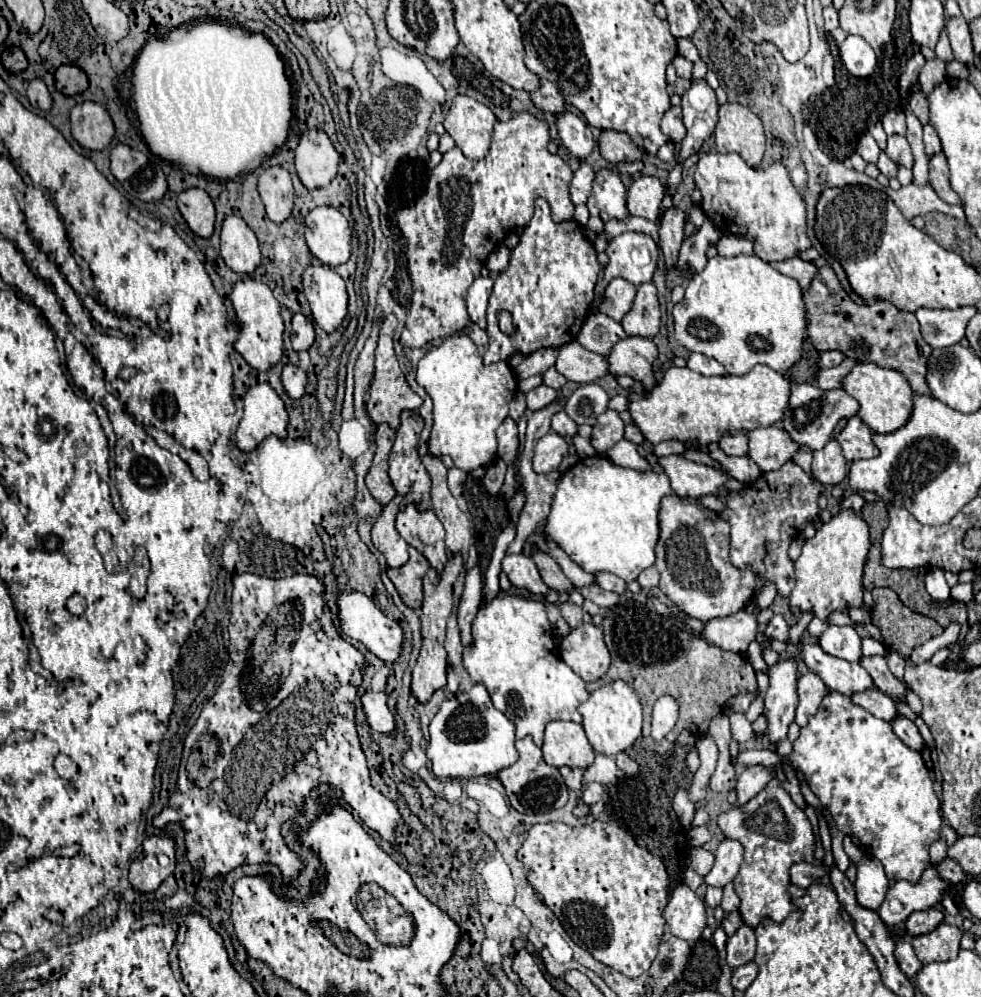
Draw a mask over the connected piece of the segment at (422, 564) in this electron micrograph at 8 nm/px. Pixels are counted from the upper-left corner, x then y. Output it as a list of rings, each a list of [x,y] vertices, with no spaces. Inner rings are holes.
[[[413,546],[409,548],[409,562],[403,564],[401,568],[389,568],[387,576],[391,578],[391,582],[395,584],[397,592],[401,594],[403,602],[411,608],[421,608],[423,602],[423,588],[421,588],[421,580],[425,576],[425,572],[429,570],[429,562],[427,558],[417,552]]]

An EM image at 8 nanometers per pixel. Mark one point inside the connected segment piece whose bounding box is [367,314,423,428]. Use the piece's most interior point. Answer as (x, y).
(390, 393)

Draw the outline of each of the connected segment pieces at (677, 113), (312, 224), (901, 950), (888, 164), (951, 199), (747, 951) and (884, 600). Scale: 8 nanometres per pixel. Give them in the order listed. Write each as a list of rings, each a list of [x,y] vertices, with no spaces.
[[[671,106],[663,120],[661,120],[661,132],[675,144],[681,144],[685,138],[685,126],[681,118],[681,106]]]
[[[321,206],[307,214],[305,240],[311,254],[327,266],[345,264],[351,256],[351,226],[333,206]]]
[[[907,938],[897,940],[897,944],[895,944],[895,958],[899,962],[899,968],[907,974],[909,980],[913,980],[915,974],[923,968],[923,964],[917,960],[917,956],[915,956],[915,952],[913,952],[913,948],[911,948]]]
[[[881,152],[879,154],[879,160],[877,160],[877,164],[875,164],[877,168],[879,168],[879,172],[881,174],[885,174],[887,178],[895,178],[897,176],[897,164],[891,160],[891,158],[887,158],[887,154],[885,152]]]
[[[935,154],[929,160],[929,184],[937,192],[937,196],[947,204],[961,204],[961,198],[951,190],[949,184],[949,168],[945,154]]]
[[[743,924],[729,940],[727,940],[727,964],[731,968],[739,968],[755,958],[755,932],[751,926]]]
[[[875,588],[871,594],[873,594],[873,600],[875,600],[873,610],[871,610],[871,620],[873,620],[875,626],[881,628],[885,644],[887,644],[887,650],[893,650],[899,656],[907,658],[913,652],[915,646],[921,646],[929,638],[941,634],[941,626],[933,618],[909,610],[891,588]]]

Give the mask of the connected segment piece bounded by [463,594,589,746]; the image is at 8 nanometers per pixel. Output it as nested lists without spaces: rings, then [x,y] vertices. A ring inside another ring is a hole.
[[[497,596],[489,604],[481,606],[473,620],[473,642],[463,648],[463,666],[467,668],[475,684],[483,684],[499,712],[503,712],[515,724],[515,736],[531,736],[537,746],[543,746],[543,732],[551,720],[581,722],[577,706],[589,698],[587,682],[577,676],[559,656],[559,648],[553,642],[553,628],[547,618],[543,602],[523,596]]]

